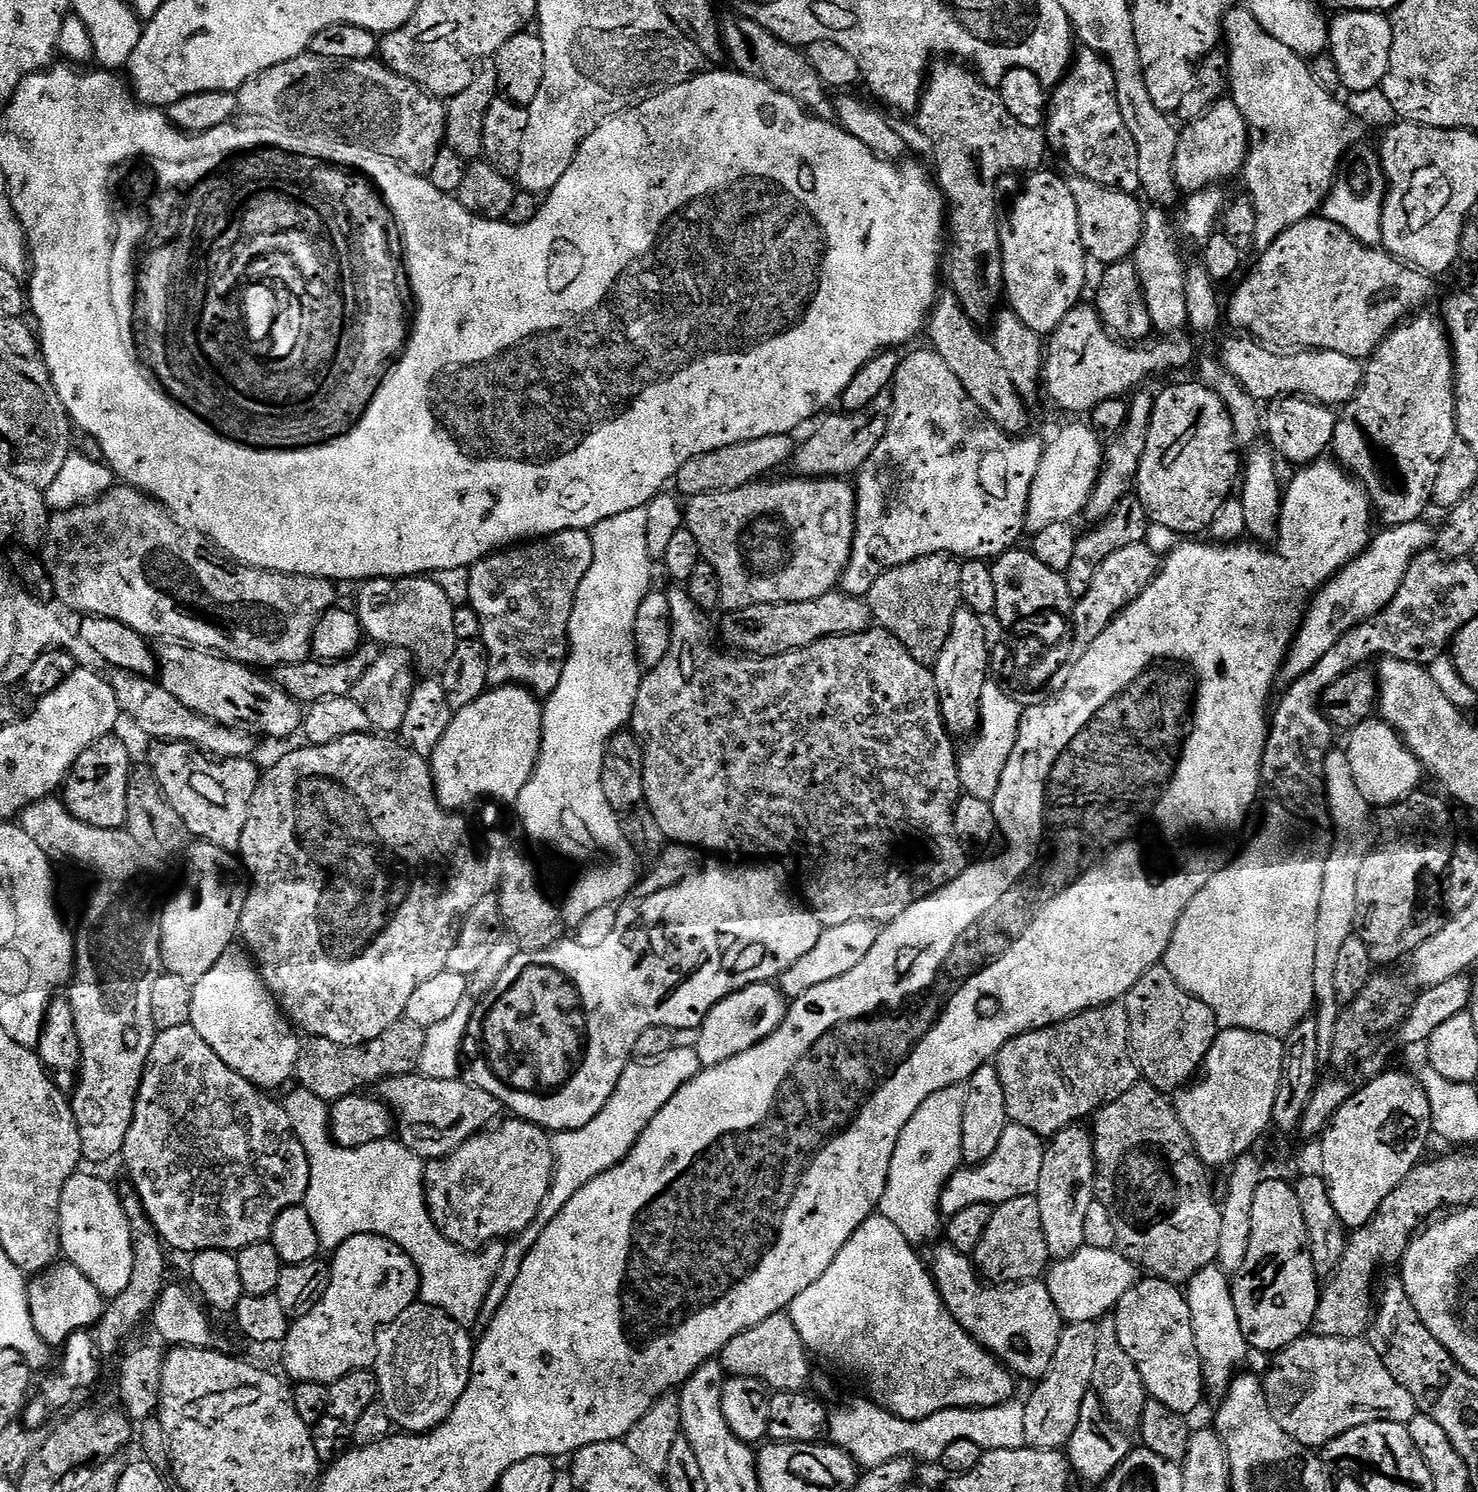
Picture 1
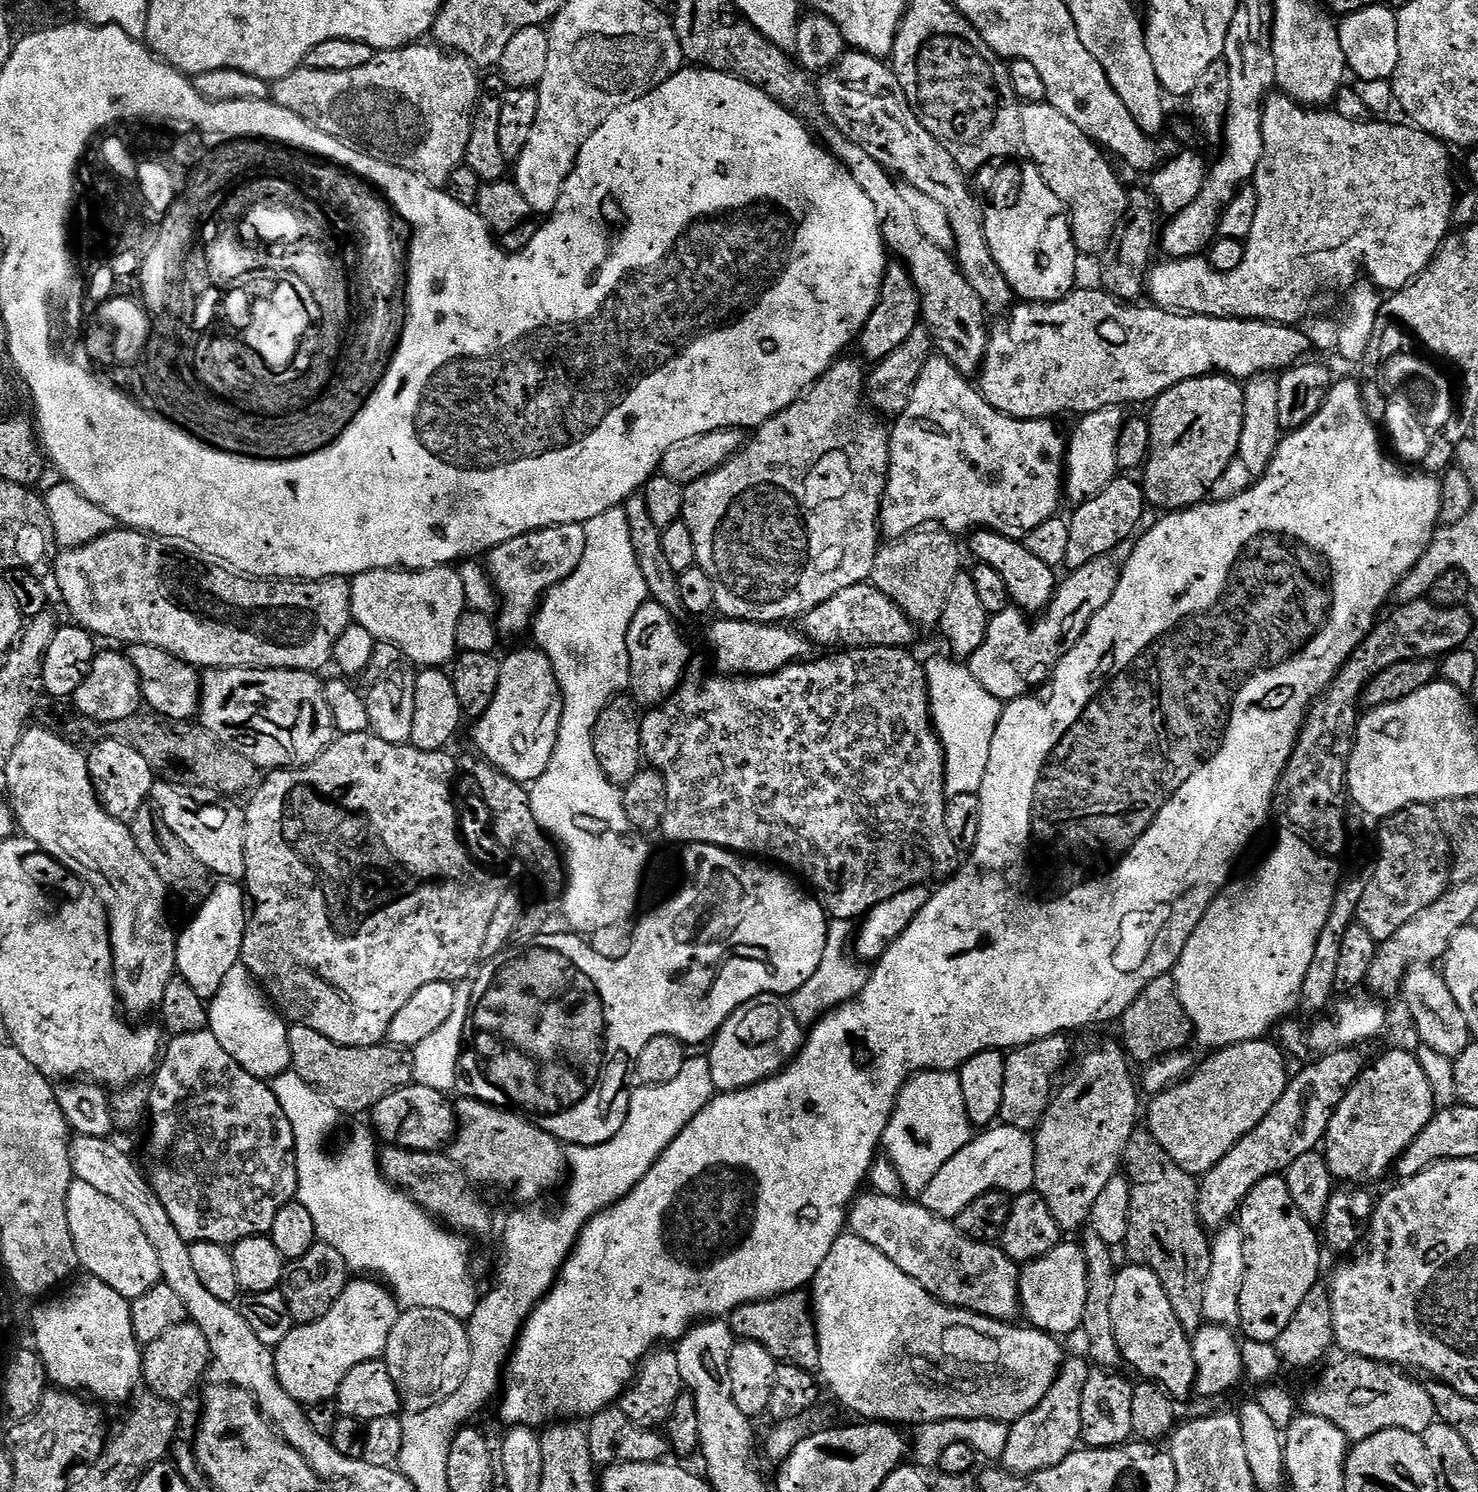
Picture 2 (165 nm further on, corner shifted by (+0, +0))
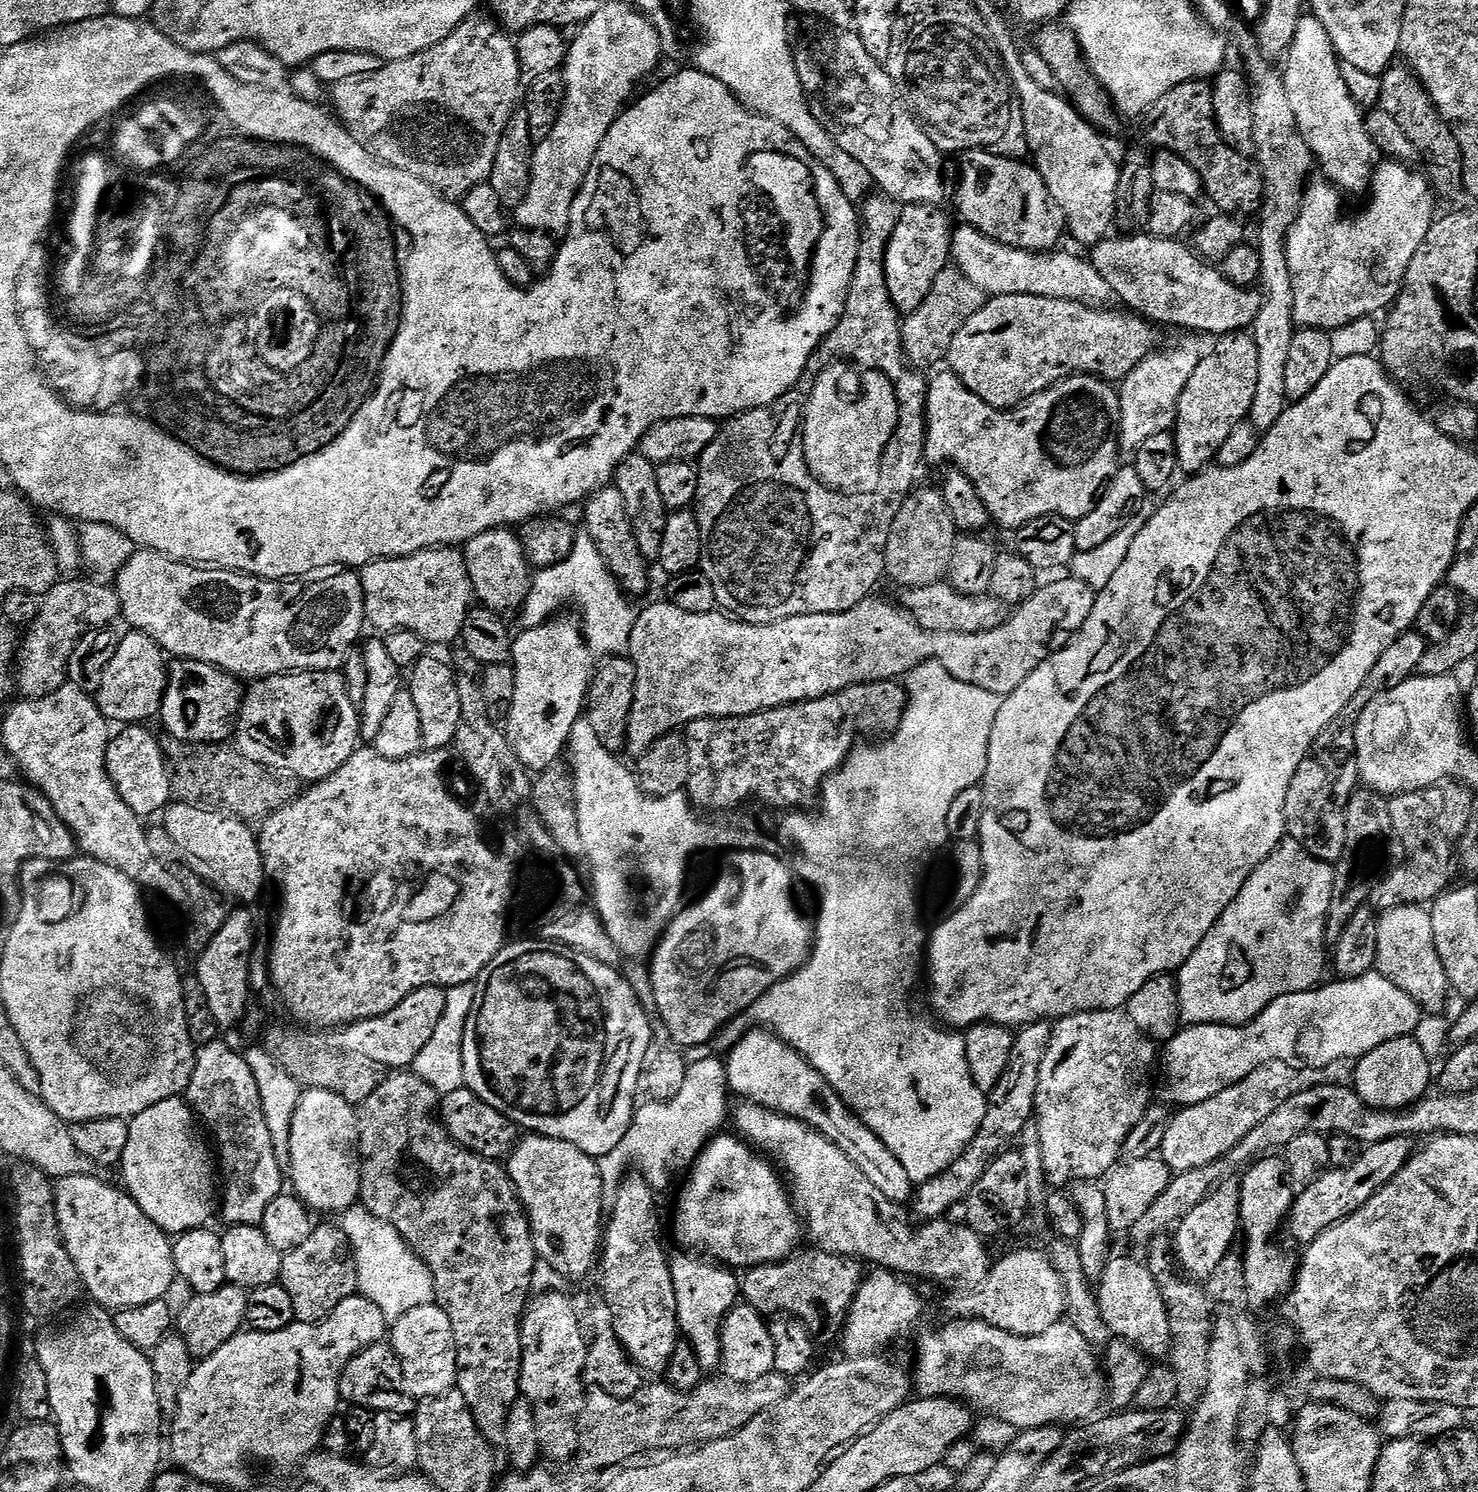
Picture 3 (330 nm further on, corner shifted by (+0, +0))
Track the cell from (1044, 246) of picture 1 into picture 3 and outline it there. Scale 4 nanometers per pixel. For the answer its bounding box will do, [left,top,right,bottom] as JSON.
[954,152,1066,252]

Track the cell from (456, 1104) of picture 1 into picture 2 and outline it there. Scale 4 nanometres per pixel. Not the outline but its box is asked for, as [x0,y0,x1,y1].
[446,1098,566,1206]

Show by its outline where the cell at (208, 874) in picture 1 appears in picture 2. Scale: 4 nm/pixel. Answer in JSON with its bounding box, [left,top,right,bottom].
[176,886,250,1002]

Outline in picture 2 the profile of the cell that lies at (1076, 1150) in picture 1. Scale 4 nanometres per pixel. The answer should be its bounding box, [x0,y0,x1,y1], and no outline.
[1034,1044,1142,1234]

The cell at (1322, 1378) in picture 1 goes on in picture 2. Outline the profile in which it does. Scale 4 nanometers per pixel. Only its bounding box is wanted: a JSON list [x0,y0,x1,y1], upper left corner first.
[1302,1355,1438,1442]

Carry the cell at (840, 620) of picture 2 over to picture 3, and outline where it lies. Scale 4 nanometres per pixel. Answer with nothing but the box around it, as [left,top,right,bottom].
[899,582,1010,634]

